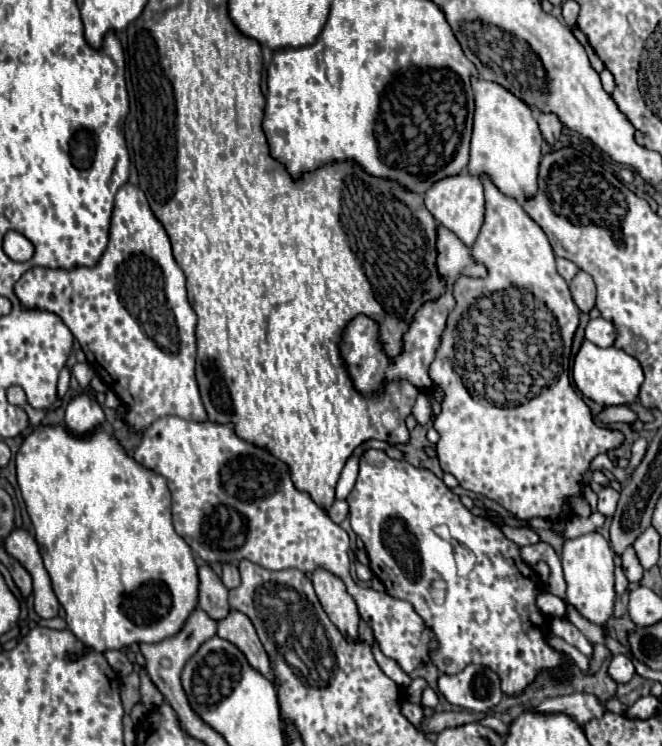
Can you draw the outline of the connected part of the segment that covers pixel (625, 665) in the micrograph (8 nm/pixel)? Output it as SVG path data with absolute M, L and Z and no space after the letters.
M623 654L613 656L613 660L609 664L609 676L615 682L629 682L633 678L633 674L635 674L635 668L627 656L623 656Z

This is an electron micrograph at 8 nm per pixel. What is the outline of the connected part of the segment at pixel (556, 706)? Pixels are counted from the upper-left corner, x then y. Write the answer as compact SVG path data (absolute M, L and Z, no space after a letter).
M571 694L571 696L549 698L537 706L531 706L531 710L539 714L567 714L575 718L575 722L579 724L585 724L587 720L599 718L605 714L605 708L591 694Z

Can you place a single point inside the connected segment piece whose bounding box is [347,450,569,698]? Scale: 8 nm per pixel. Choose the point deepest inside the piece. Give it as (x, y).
(491, 617)

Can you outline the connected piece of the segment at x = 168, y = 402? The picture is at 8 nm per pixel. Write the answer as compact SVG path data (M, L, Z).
M125 184L115 196L109 244L95 268L31 268L15 284L15 294L25 310L47 310L63 320L63 324L81 344L81 350L85 352L87 362L93 366L95 374L127 406L125 424L131 432L143 432L147 426L151 426L151 422L155 422L155 418L167 414L193 422L207 420L199 386L195 382L197 316L187 300L185 274L173 258L165 228L153 216L145 194L133 184Z

